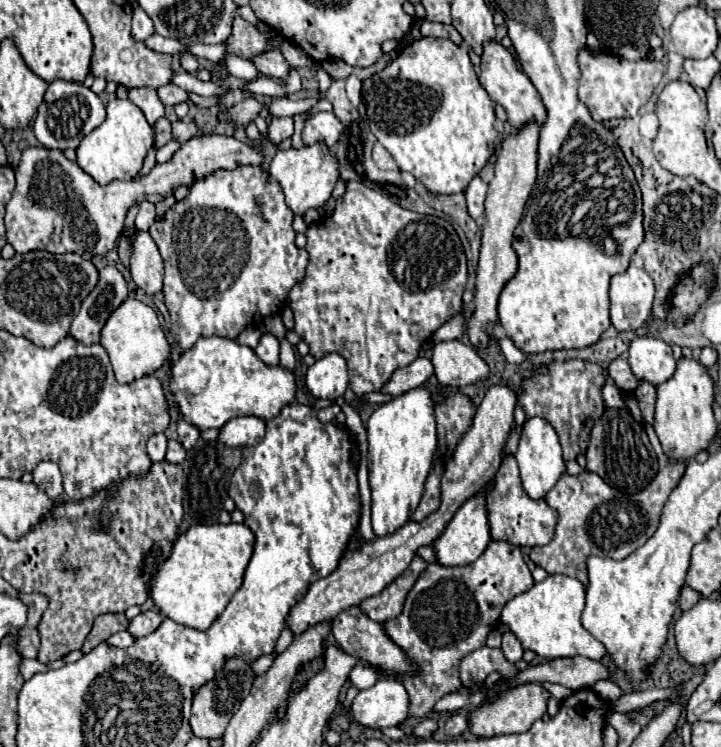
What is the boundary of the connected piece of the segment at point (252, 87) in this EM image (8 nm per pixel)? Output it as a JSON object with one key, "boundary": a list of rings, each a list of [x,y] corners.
{"boundary":[[[262,76],[246,83],[245,90],[251,92],[254,96],[285,96],[285,86],[280,86],[271,78]]]}

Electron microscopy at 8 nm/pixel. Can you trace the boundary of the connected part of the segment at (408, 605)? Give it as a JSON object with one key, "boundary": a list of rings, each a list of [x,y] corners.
{"boundary":[[[490,542],[488,548],[484,550],[484,554],[468,564],[468,566],[454,566],[454,568],[446,568],[442,564],[428,564],[428,568],[420,574],[418,582],[414,584],[414,588],[408,592],[408,598],[404,602],[404,610],[398,618],[388,620],[384,624],[386,634],[408,654],[408,658],[412,662],[416,662],[420,666],[422,672],[418,672],[412,678],[406,676],[396,676],[404,688],[410,694],[410,716],[426,716],[428,712],[432,712],[436,700],[440,700],[444,694],[448,692],[458,692],[462,688],[460,676],[458,676],[458,664],[460,660],[474,652],[476,648],[482,648],[486,644],[486,636],[488,632],[498,626],[500,620],[500,608],[516,594],[526,592],[528,588],[532,588],[534,580],[532,574],[522,558],[520,548],[512,546],[512,544],[504,544],[504,542]]]}

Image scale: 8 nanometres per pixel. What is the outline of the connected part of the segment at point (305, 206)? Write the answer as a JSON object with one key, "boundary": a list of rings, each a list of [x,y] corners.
{"boundary":[[[314,144],[314,146],[304,146],[300,150],[284,150],[276,152],[268,166],[268,176],[280,184],[288,208],[294,212],[294,216],[302,216],[310,208],[320,208],[326,204],[330,198],[334,184],[338,182],[338,168],[336,168],[336,158],[330,154],[324,144]]]}

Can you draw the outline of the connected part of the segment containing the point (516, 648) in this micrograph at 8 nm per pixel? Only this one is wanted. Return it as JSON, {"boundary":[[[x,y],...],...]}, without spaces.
{"boundary":[[[506,632],[506,634],[502,636],[502,652],[504,652],[504,658],[506,658],[510,664],[516,664],[516,662],[522,660],[524,648],[522,648],[520,640],[516,640],[516,636],[512,636],[510,632]]]}

